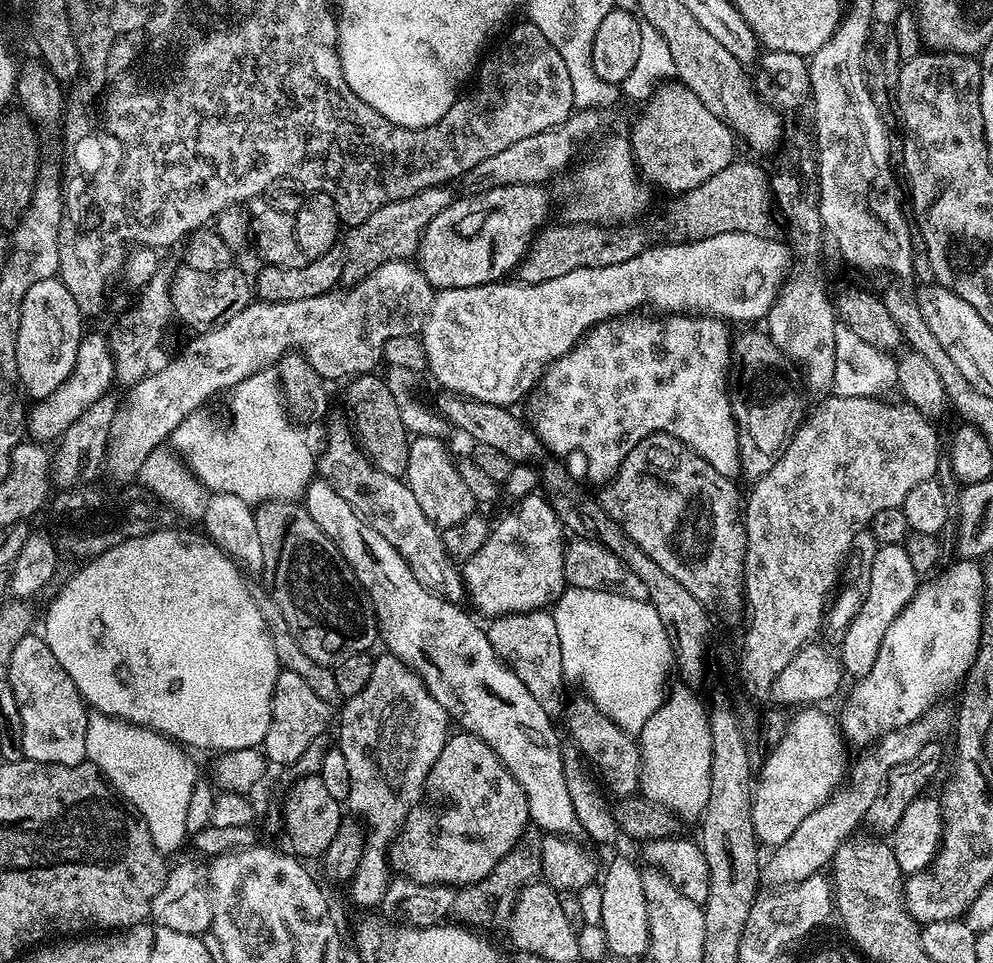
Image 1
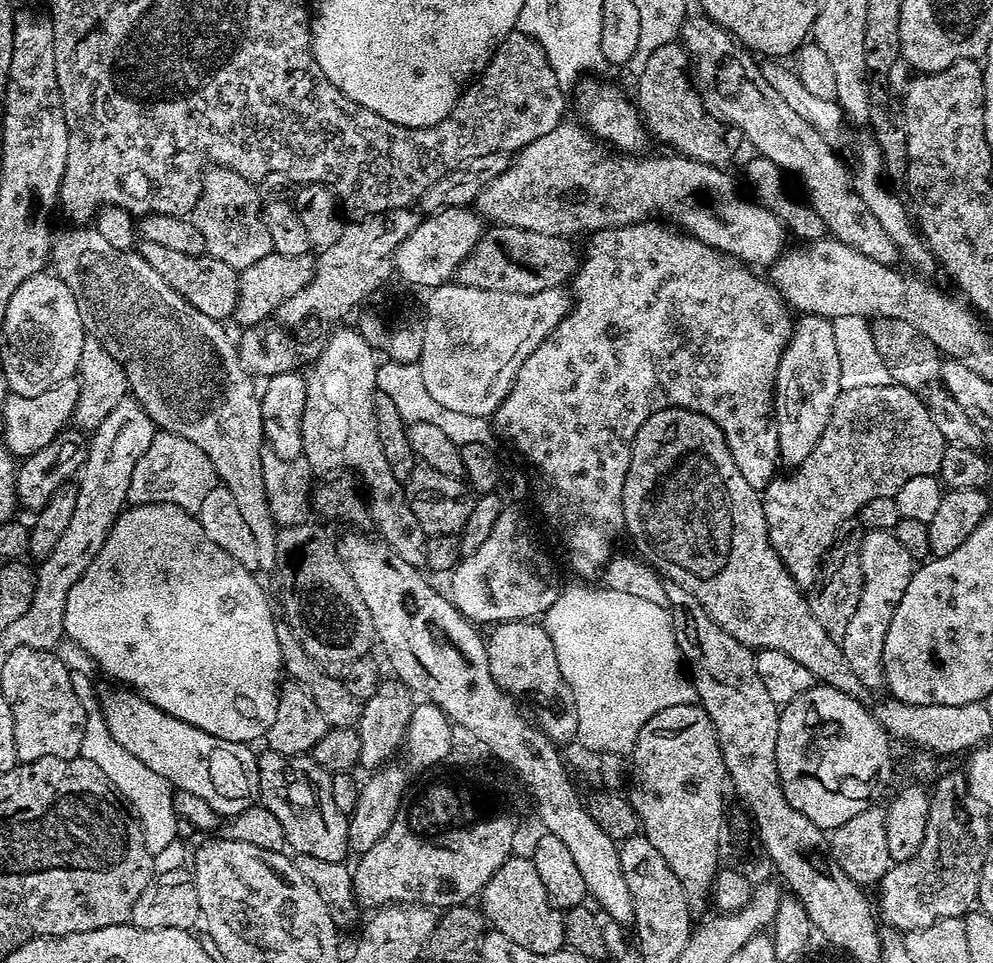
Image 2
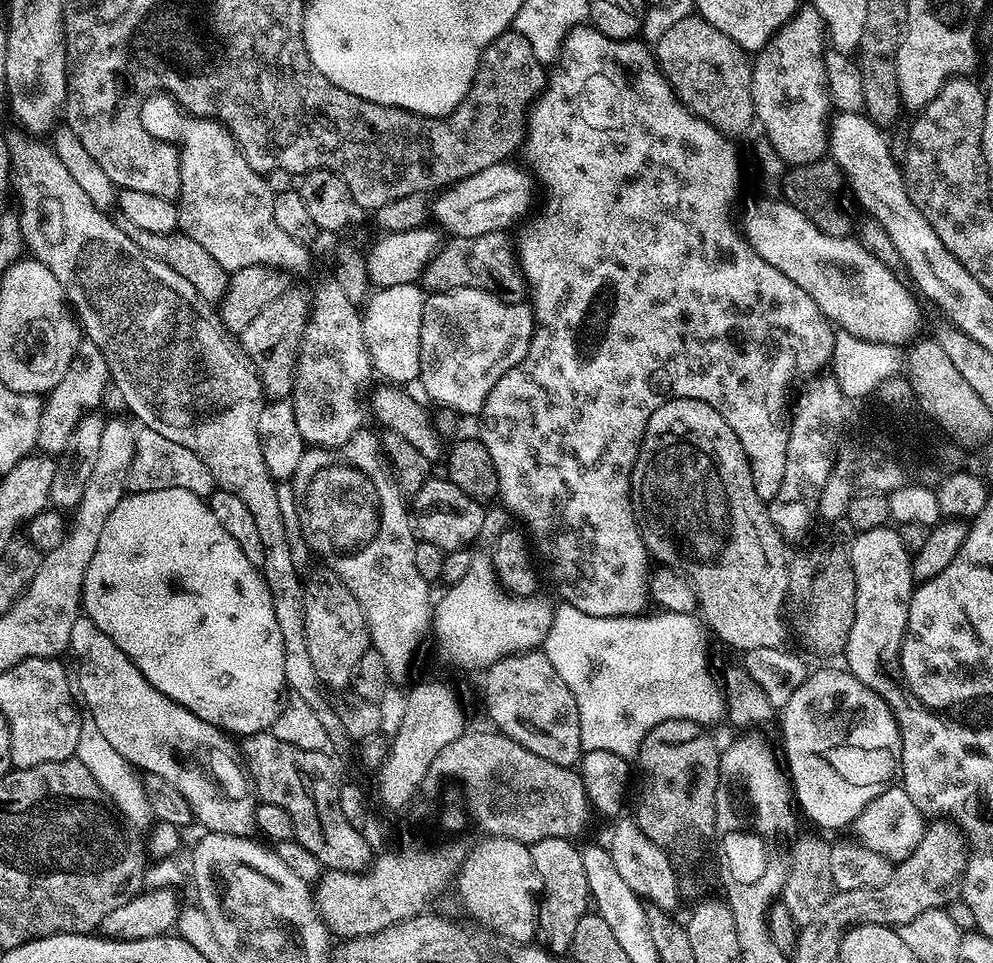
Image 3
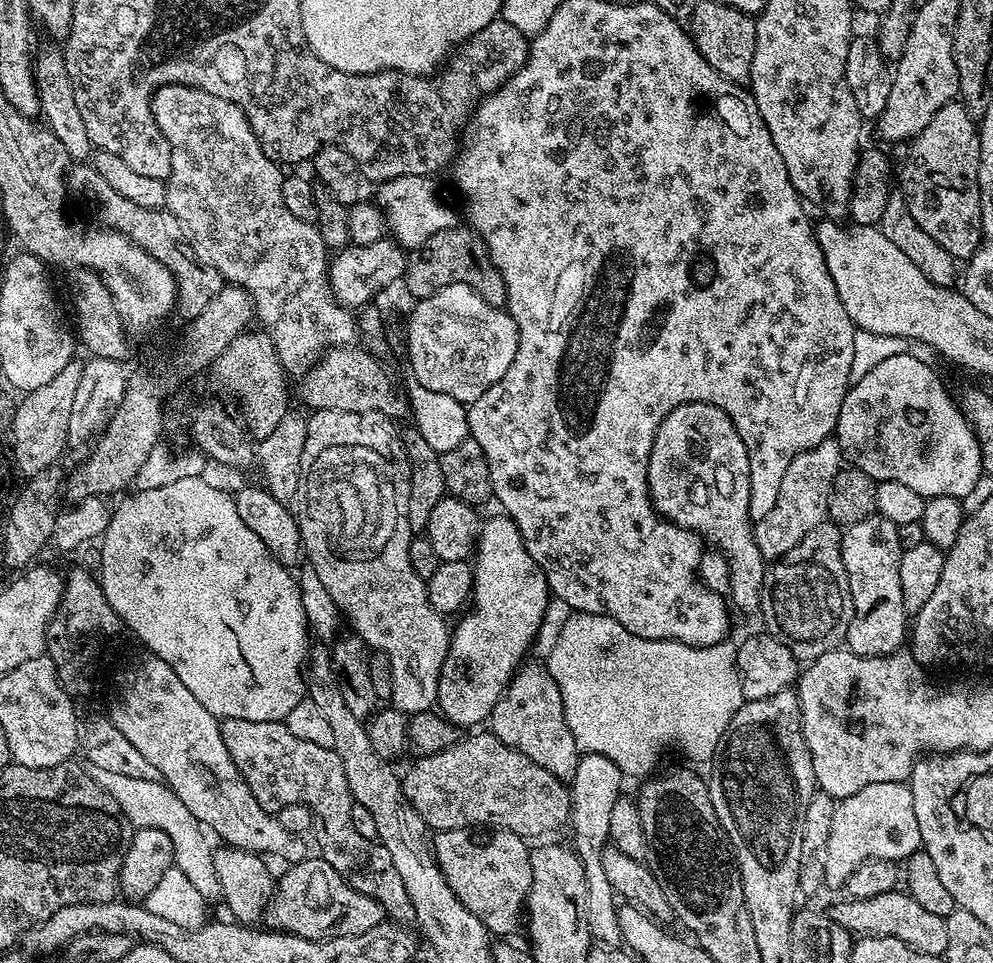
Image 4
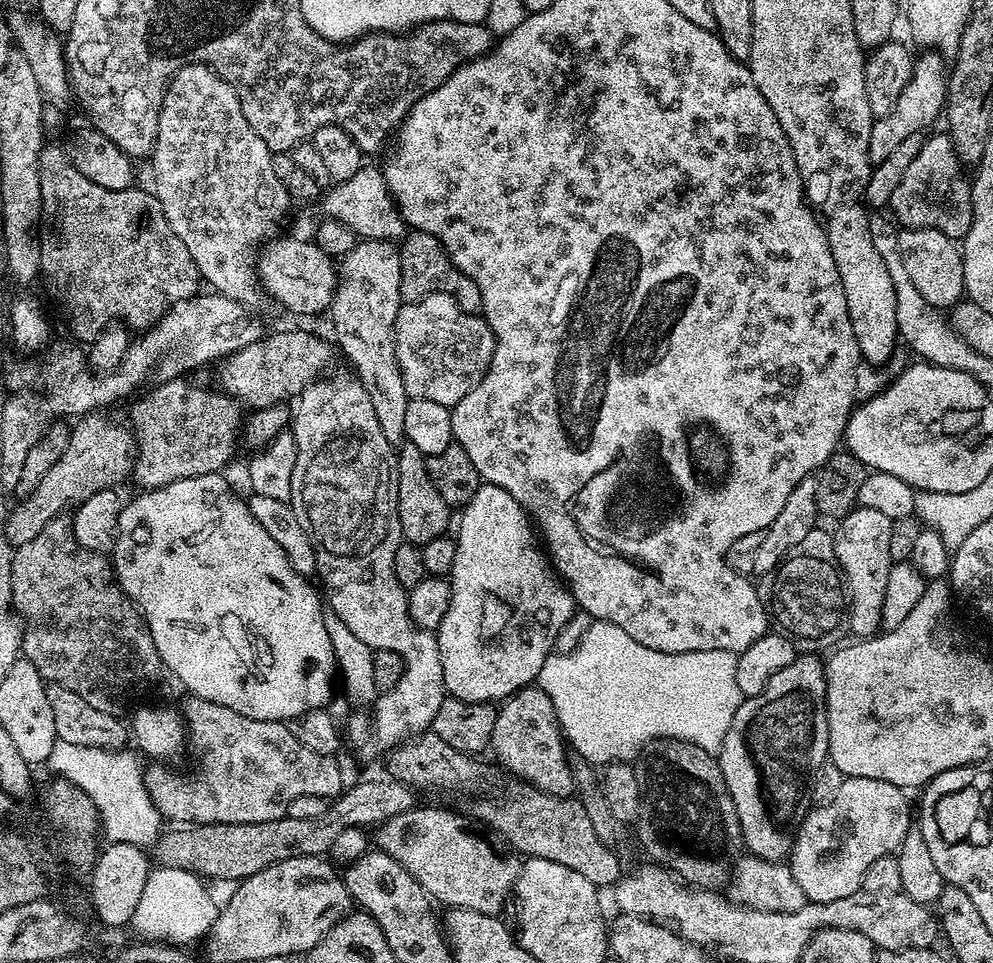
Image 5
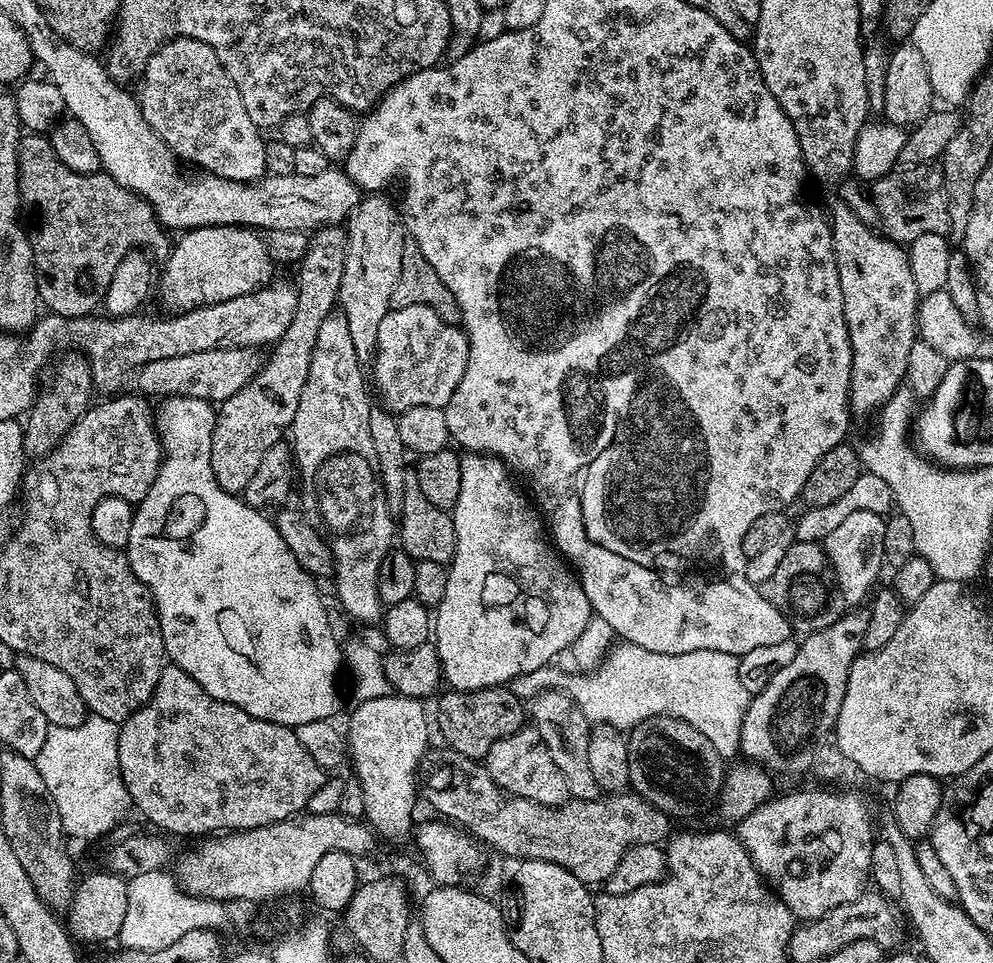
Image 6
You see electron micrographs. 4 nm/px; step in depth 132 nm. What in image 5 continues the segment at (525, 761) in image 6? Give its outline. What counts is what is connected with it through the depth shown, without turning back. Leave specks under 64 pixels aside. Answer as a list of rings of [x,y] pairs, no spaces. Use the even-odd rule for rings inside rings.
[[[525,686],[499,705],[490,748],[496,751],[497,758],[513,772],[509,772],[513,777],[532,785],[538,791],[551,796],[567,797],[576,792],[564,730],[556,717],[554,702],[539,686]]]

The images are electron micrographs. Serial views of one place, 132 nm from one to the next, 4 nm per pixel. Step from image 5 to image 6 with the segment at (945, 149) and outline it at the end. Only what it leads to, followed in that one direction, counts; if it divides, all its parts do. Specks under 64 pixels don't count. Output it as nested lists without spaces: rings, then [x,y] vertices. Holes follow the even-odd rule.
[[[931,163],[901,167],[875,181],[870,191],[874,206],[880,215],[879,227],[888,239],[911,242],[921,238],[922,234],[938,234],[945,237],[949,235],[952,223],[944,189],[944,174],[939,167]]]

